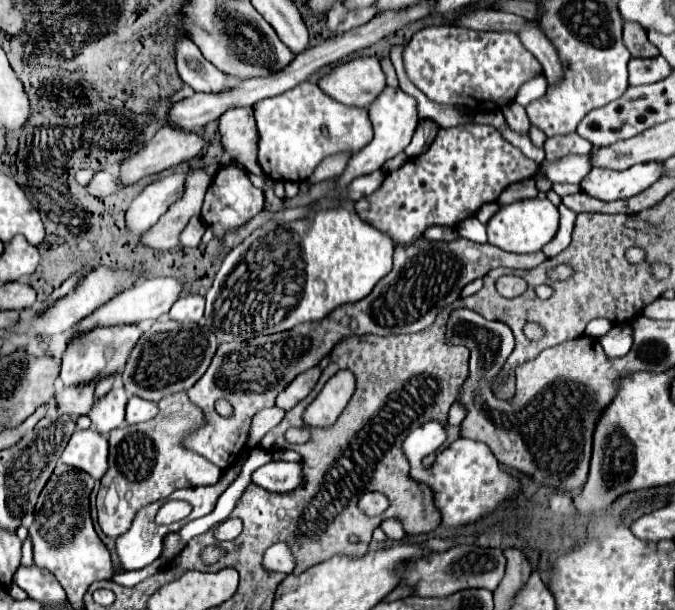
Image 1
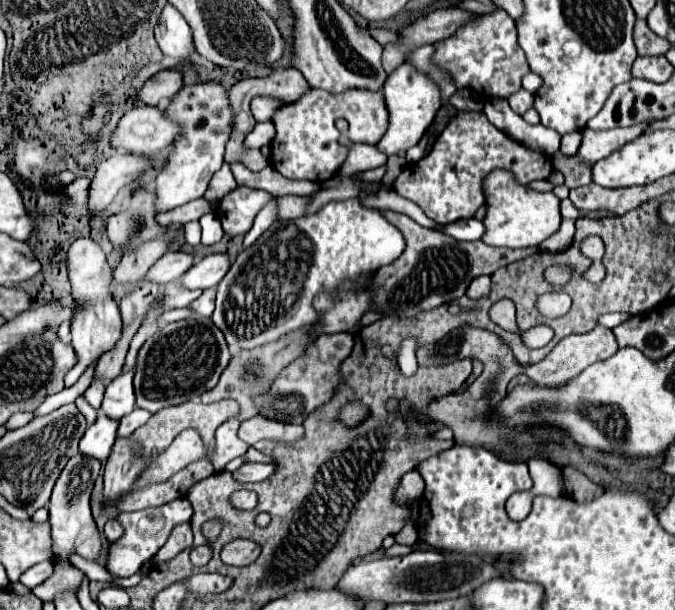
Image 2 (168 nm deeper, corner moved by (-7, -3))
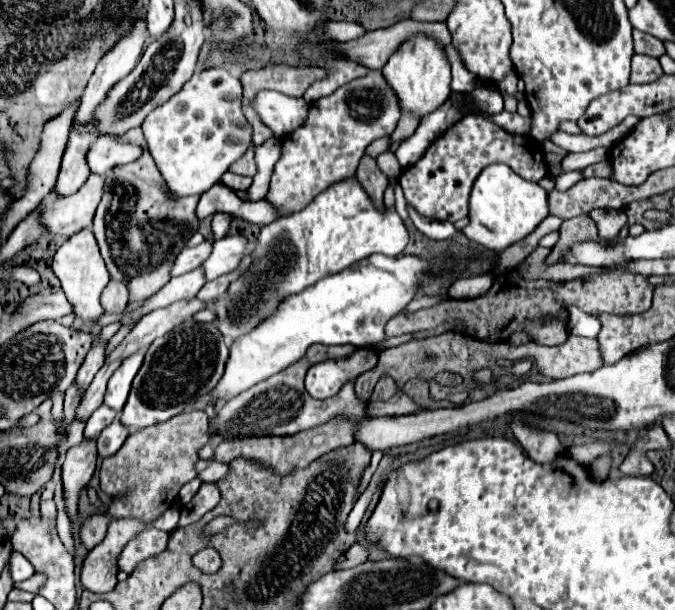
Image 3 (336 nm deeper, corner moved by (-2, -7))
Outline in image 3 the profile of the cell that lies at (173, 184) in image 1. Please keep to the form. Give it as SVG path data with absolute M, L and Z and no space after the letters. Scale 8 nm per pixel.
M212 67L202 69L192 75L192 79L176 93L172 95L162 107L156 107L142 123L144 137L148 141L148 151L156 161L158 171L162 173L168 191L174 197L188 197L188 195L202 195L208 191L214 183L220 181L220 177L228 171L228 167L244 155L252 141L252 127L248 125L246 117L240 109L242 101L242 87L240 79L232 75L226 67Z

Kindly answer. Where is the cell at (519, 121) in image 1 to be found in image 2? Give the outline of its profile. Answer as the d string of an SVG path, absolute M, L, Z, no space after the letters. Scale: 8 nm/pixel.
M523 87L519 91L515 91L515 93L511 93L507 101L513 107L513 111L517 111L519 115L523 115L527 109L533 107L533 95L529 91L525 91Z

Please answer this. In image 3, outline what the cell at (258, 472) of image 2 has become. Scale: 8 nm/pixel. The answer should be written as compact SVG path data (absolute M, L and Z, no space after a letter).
M198 461L196 469L198 477L206 483L218 483L220 479L226 479L230 475L230 465L218 461Z

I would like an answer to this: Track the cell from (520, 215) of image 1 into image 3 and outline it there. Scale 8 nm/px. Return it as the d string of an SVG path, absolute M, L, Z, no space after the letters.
M488 165L472 187L470 225L466 225L462 233L472 243L500 253L530 235L548 213L548 193L538 183L522 179L508 165Z

